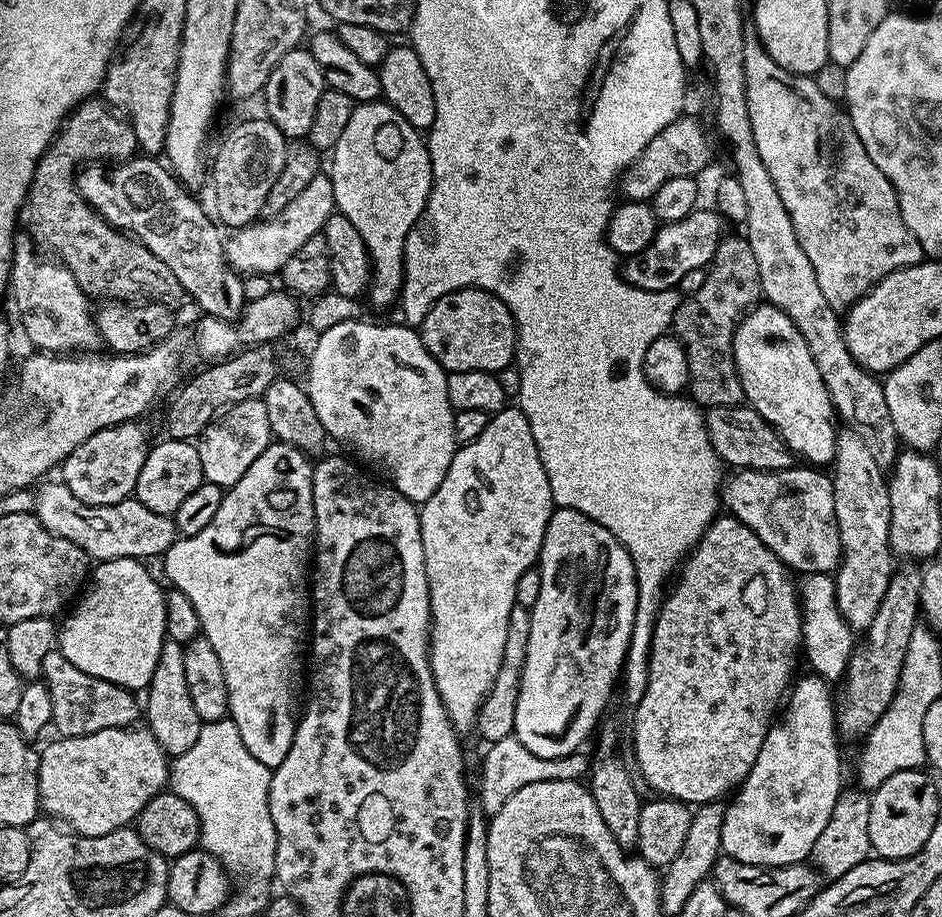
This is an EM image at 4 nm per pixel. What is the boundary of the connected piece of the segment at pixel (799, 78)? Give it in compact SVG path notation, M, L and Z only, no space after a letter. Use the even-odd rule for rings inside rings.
M748 38L744 41L744 73L746 74L746 106L750 110L750 127L754 130L754 142L758 146L758 154L762 154L762 162L766 162L766 170L770 170L770 178L774 178L774 186L778 186L778 195L786 205L786 214L790 214L790 222L794 222L794 234L798 234L798 242L802 250L806 250L806 258L810 258L814 266L818 286L822 289L826 302L830 302L832 309L843 313L857 300L862 299L879 280L886 278L886 274L921 263L925 259L924 251L918 238L910 234L910 226L902 222L902 210L898 206L894 186L888 181L886 174L882 174L882 170L874 166L874 158L866 154L866 146L862 146L862 138L858 138L847 111L837 101L826 98L826 94L818 90L813 77L803 76L778 66L778 62L774 62L774 58L766 54L766 50L755 38Z

